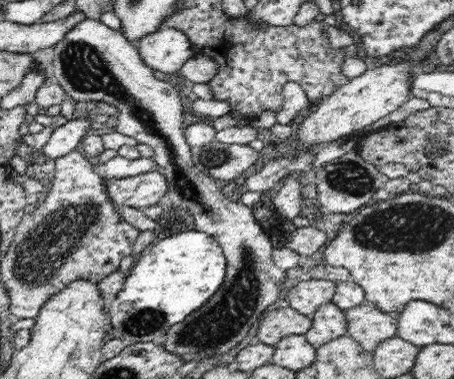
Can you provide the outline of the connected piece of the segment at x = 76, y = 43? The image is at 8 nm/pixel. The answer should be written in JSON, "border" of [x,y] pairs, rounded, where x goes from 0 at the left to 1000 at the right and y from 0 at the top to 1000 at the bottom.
{"border":[[[192,47],[154,79],[141,98],[134,116],[119,121],[117,156],[119,214],[134,224],[148,253],[165,269],[231,269],[258,288],[262,327],[256,338],[264,354],[293,364],[304,377],[328,383],[337,396],[335,420],[344,427],[350,451],[366,472],[370,501],[368,522],[385,546],[410,549],[425,573],[427,596],[436,609],[463,617],[489,654],[493,681],[500,691],[496,707],[496,736],[491,749],[478,760],[474,781],[465,781],[447,807],[443,823],[416,828],[403,850],[383,855],[363,876],[363,897],[355,908],[372,931],[399,942],[399,955],[452,950],[504,929],[533,897],[544,892],[548,865],[570,844],[590,807],[615,794],[612,781],[626,755],[637,723],[634,715],[617,710],[606,699],[599,681],[604,654],[597,625],[584,615],[584,604],[557,573],[553,546],[531,533],[504,530],[476,485],[476,475],[443,456],[432,443],[423,391],[410,375],[403,340],[403,264],[399,243],[381,214],[350,211],[339,198],[339,185],[324,177],[302,135],[302,116],[282,108],[282,100],[267,84],[231,69],[220,50]]]}

